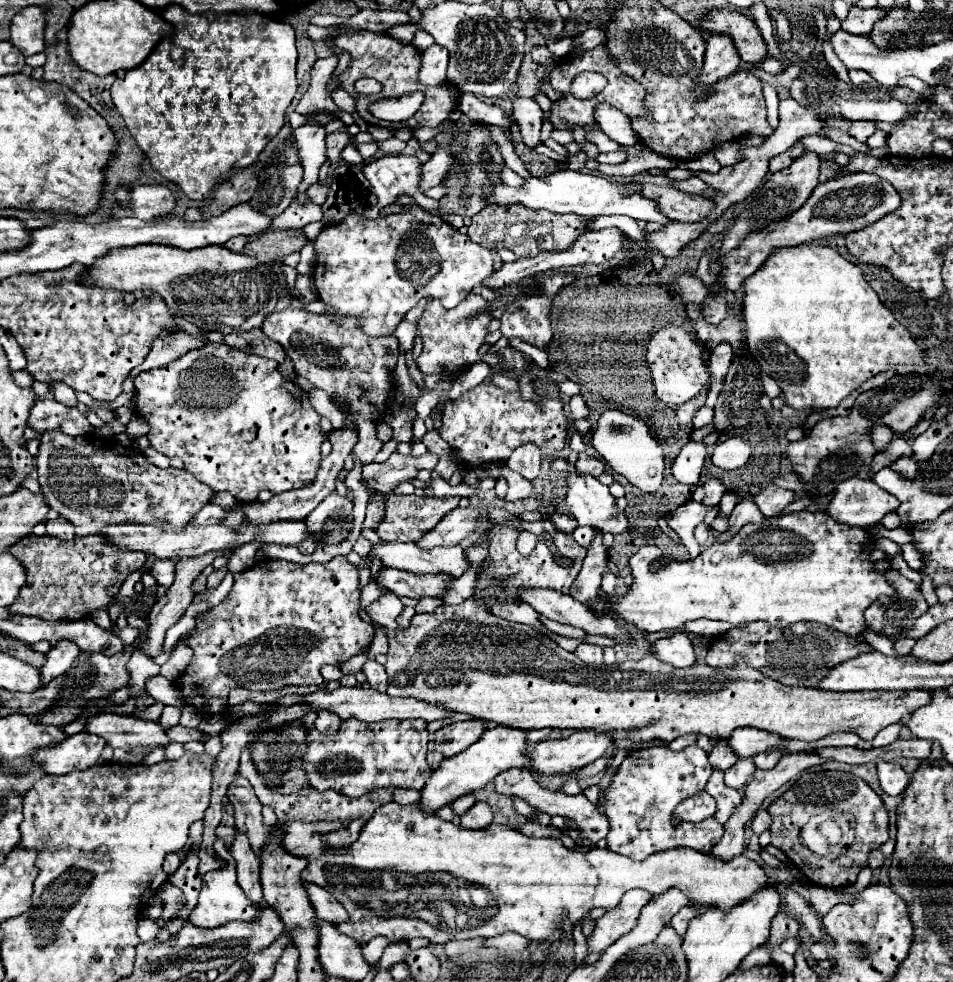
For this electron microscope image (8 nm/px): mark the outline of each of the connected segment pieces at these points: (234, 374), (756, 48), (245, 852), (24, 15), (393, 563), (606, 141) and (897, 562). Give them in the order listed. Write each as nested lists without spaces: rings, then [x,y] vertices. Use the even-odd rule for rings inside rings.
[[[208,342],[164,368],[138,374],[134,386],[136,412],[150,426],[146,434],[150,446],[170,458],[180,458],[186,470],[212,490],[228,490],[240,504],[246,504],[256,500],[262,490],[280,494],[304,488],[316,478],[322,458],[320,444],[326,438],[320,430],[320,416],[308,401],[308,393],[282,378],[278,362],[254,354],[246,356],[224,342]]]
[[[714,10],[710,12],[710,16],[702,20],[702,28],[710,32],[730,34],[740,52],[740,58],[746,64],[758,66],[768,58],[768,48],[760,30],[756,28],[754,20],[746,18],[744,14],[730,12],[730,10]]]
[[[236,832],[236,840],[232,840],[230,852],[236,860],[240,888],[244,890],[248,900],[252,900],[254,904],[264,904],[264,894],[260,886],[260,860],[252,852],[252,848],[248,848],[248,838]]]
[[[38,6],[22,8],[12,20],[10,42],[24,56],[44,52],[44,10]]]
[[[378,542],[372,544],[370,556],[382,560],[382,566],[410,570],[416,574],[446,572],[456,578],[470,566],[462,546],[430,548],[424,552],[424,548],[418,548],[418,544],[412,542]]]
[[[600,130],[600,132],[588,132],[588,134],[586,134],[586,140],[594,142],[600,152],[616,152],[616,150],[622,148],[618,142],[610,140],[602,130]]]
[[[902,554],[892,558],[889,562],[892,568],[898,570],[900,574],[916,583],[916,585],[920,588],[922,582],[920,574],[907,565]]]

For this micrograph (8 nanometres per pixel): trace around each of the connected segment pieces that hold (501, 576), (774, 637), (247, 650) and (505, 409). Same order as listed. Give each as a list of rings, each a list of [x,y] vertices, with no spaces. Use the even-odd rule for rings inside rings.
[[[550,518],[524,522],[524,530],[536,534],[538,538],[536,548],[528,556],[522,556],[516,550],[518,530],[514,526],[492,526],[474,542],[474,546],[482,546],[486,540],[488,548],[488,556],[482,562],[484,576],[476,576],[476,588],[474,588],[476,594],[480,594],[486,600],[494,598],[498,602],[516,602],[516,588],[544,588],[544,590],[570,592],[570,586],[582,568],[586,550],[572,538],[572,534],[560,532]],[[546,540],[550,540],[552,546],[548,546]]]
[[[752,622],[744,628],[732,628],[718,636],[708,648],[706,664],[720,668],[732,666],[738,656],[744,656],[752,668],[760,670],[768,678],[780,680],[786,686],[816,686],[816,682],[820,682],[832,666],[864,652],[870,652],[870,646],[858,644],[854,638],[824,624],[802,622],[802,630],[798,630],[798,626],[774,628],[768,622]]]
[[[334,556],[326,564],[294,564],[294,562],[286,562],[286,560],[262,560],[262,562],[256,562],[248,570],[234,574],[234,586],[232,586],[230,594],[218,606],[206,610],[204,614],[198,614],[198,618],[196,618],[196,630],[188,638],[188,646],[194,650],[194,658],[192,658],[192,662],[188,664],[186,672],[180,678],[182,698],[188,704],[196,706],[200,714],[220,714],[220,712],[212,712],[212,704],[216,704],[216,702],[226,704],[228,692],[232,688],[276,690],[276,688],[282,688],[282,686],[288,686],[288,684],[298,684],[298,686],[300,684],[316,684],[316,686],[322,684],[324,680],[322,680],[320,668],[324,664],[340,666],[346,660],[350,660],[352,656],[362,654],[368,648],[368,644],[372,642],[372,636],[374,636],[372,624],[364,624],[364,620],[358,616],[358,588],[360,588],[360,570],[358,570],[358,566],[350,564],[346,560],[346,556]]]
[[[536,366],[532,368],[530,378],[538,378],[548,386],[548,394],[542,396],[540,408],[532,402],[522,400],[520,392],[502,392],[490,382],[490,378],[486,378],[480,386],[444,406],[442,426],[438,428],[438,434],[452,446],[456,462],[464,466],[506,462],[512,450],[524,442],[536,442],[542,450],[542,458],[552,460],[556,456],[556,450],[566,446],[566,430],[570,426],[570,420],[562,412],[558,388],[550,386],[546,382],[544,370],[538,370]]]

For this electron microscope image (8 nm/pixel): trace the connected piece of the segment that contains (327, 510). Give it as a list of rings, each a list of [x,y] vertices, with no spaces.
[[[332,492],[332,496],[328,496],[328,500],[324,500],[324,504],[320,504],[320,508],[316,508],[316,512],[306,518],[308,528],[326,540],[326,544],[338,544],[348,536],[352,528],[348,520],[350,510],[352,502]]]

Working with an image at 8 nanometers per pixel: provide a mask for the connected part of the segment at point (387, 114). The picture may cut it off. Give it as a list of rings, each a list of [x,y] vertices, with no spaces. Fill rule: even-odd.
[[[414,92],[398,98],[388,98],[372,104],[369,111],[379,120],[402,122],[412,117],[420,108],[424,92]]]

